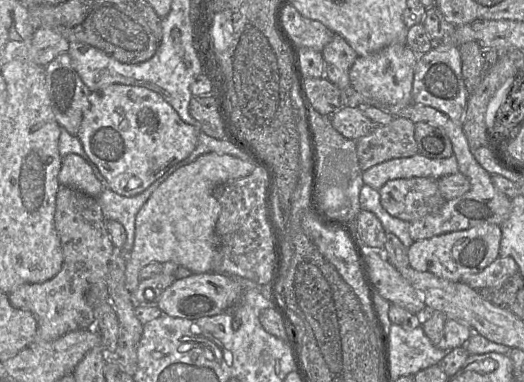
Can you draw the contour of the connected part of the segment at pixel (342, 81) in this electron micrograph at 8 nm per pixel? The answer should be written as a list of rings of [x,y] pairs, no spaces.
[[[335,34],[321,54],[325,77],[340,89],[350,88],[349,71],[358,57],[353,48],[343,37]]]

